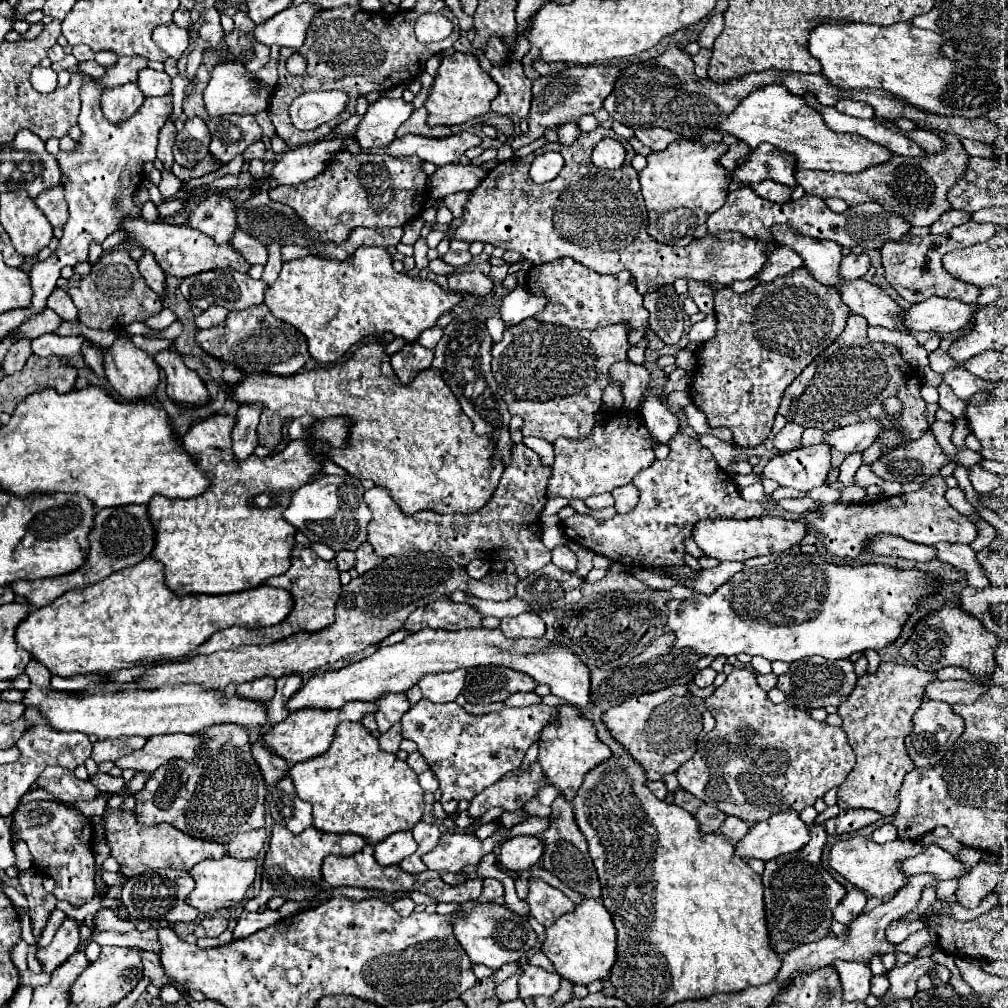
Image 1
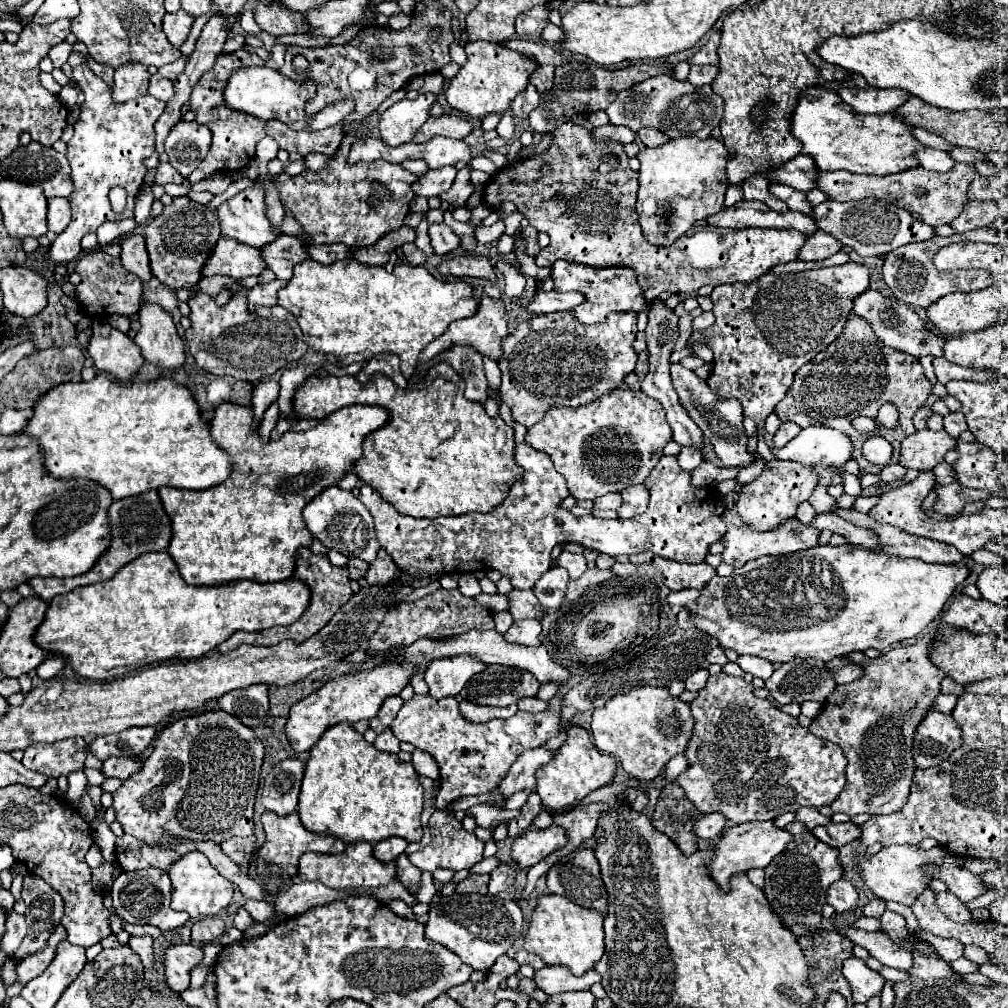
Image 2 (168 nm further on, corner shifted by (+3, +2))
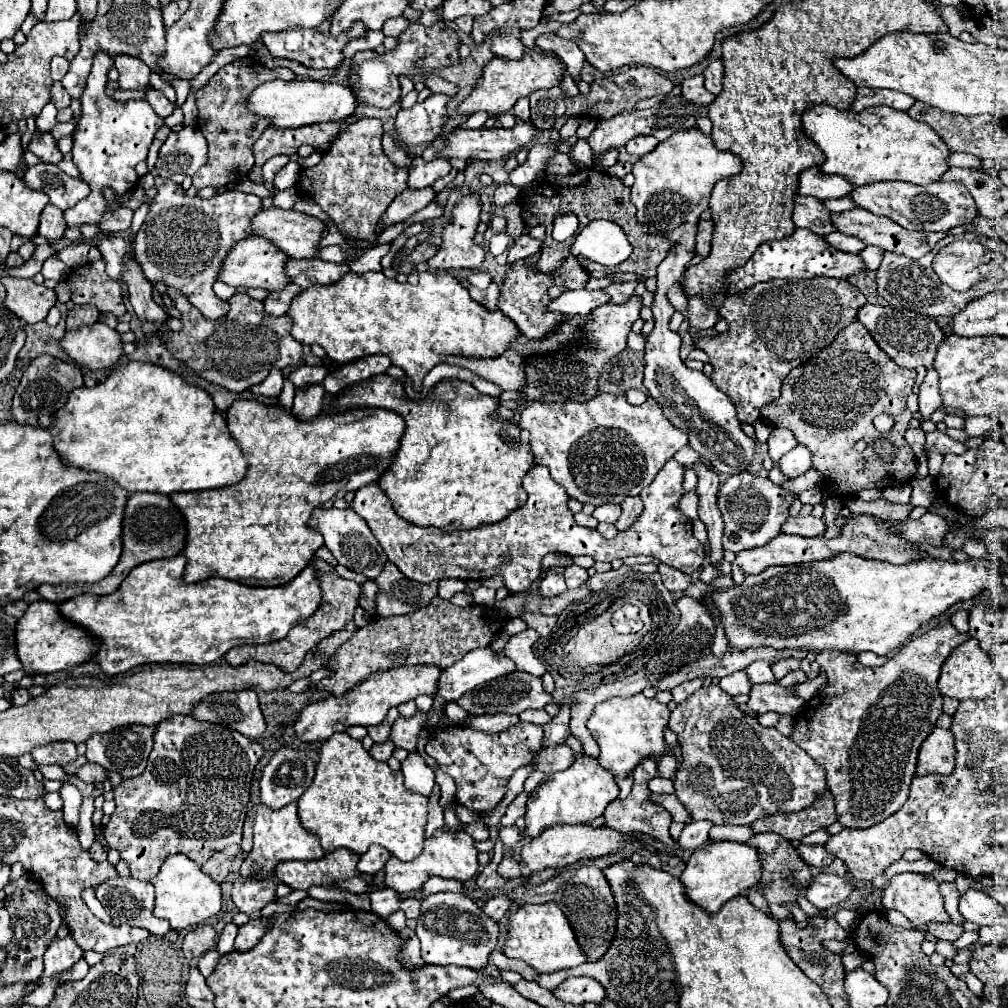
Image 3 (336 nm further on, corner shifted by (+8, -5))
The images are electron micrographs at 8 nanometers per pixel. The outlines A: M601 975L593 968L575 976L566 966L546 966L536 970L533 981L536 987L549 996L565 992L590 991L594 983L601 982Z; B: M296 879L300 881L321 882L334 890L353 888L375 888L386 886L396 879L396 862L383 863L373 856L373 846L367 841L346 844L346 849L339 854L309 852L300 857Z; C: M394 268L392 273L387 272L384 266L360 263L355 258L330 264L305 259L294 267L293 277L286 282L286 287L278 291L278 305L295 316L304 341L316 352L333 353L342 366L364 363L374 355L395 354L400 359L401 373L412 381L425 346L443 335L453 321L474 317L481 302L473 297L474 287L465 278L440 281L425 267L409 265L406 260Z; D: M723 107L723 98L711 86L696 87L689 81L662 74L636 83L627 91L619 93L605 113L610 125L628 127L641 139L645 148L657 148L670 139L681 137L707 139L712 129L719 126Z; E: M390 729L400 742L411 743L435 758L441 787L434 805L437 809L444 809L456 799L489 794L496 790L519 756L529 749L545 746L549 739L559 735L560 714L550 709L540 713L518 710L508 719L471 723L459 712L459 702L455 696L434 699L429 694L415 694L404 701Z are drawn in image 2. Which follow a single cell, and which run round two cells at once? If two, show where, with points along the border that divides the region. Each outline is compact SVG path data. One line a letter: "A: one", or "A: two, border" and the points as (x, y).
A: one
B: one
C: one
D: two, border (635, 133), (641, 128), (649, 126), (664, 132), (670, 138)
E: one

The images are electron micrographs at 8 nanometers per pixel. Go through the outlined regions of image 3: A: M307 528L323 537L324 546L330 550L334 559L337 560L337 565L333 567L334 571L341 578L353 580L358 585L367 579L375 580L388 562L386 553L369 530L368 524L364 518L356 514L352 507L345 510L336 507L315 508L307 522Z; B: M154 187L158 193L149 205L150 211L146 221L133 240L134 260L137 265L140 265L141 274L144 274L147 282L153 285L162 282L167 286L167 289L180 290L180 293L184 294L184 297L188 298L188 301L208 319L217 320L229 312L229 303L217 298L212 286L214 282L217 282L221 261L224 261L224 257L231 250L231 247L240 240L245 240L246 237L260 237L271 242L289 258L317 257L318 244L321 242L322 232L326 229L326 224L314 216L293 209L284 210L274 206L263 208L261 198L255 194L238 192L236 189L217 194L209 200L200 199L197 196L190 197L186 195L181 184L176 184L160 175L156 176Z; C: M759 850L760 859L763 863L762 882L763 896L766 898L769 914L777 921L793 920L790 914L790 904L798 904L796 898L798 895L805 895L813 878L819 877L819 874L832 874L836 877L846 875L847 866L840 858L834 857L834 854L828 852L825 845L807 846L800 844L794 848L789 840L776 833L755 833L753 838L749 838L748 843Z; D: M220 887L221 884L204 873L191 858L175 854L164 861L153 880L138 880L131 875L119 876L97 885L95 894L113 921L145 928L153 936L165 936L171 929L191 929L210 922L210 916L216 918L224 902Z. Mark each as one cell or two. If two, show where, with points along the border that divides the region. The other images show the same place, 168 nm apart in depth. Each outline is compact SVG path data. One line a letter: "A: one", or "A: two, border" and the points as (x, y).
A: two, border (337, 564), (339, 563), (361, 573), (366, 579)
B: two, border (262, 207), (249, 220), (249, 236)
C: two, border (796, 848), (795, 851), (811, 865), (822, 866), (835, 859)
D: two, border (151, 880), (154, 889), (152, 911), (158, 917), (167, 919), (171, 928)

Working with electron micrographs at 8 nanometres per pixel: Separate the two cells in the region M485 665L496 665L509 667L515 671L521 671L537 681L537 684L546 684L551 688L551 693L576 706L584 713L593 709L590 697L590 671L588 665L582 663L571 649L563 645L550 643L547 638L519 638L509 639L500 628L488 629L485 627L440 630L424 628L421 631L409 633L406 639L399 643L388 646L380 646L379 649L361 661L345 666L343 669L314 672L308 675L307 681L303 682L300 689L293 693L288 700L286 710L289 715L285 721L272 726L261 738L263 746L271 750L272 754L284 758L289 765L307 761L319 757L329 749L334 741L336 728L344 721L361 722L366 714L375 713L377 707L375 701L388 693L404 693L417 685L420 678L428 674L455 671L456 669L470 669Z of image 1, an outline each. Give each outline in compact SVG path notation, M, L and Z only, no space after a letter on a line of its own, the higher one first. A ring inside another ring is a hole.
M485 627L440 630L424 628L409 633L406 639L379 649L361 661L343 669L314 672L308 675L300 689L288 700L286 710L294 713L300 709L340 709L350 701L375 702L388 693L404 693L417 685L420 678L428 674L470 669L485 665L509 667L521 671L537 681L546 684L551 693L576 706L584 713L593 709L590 697L590 671L571 649L550 643L547 638L509 639L500 628Z
M350 701L340 709L322 711L321 709L300 709L289 713L285 721L272 726L261 738L263 746L272 754L284 758L289 765L319 757L329 749L334 741L336 728L344 721L361 722L366 714L375 713L375 702Z

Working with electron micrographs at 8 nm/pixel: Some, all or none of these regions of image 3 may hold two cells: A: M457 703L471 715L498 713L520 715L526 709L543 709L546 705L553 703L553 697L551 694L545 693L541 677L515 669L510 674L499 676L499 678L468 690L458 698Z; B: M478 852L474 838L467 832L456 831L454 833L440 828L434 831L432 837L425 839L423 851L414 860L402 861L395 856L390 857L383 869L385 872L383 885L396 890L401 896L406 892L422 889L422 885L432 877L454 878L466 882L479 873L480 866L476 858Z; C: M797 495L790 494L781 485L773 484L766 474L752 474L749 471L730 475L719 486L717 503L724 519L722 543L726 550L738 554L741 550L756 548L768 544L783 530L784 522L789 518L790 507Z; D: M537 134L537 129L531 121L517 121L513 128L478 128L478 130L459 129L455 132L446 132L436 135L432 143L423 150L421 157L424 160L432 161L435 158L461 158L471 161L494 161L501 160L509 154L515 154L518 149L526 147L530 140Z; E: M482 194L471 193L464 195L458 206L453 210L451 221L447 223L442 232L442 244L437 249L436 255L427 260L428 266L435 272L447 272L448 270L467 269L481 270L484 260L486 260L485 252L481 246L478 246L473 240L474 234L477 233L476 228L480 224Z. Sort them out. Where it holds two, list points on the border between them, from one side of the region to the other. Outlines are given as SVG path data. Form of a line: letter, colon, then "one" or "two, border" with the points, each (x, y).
A: one
B: one
C: one
D: one
E: one

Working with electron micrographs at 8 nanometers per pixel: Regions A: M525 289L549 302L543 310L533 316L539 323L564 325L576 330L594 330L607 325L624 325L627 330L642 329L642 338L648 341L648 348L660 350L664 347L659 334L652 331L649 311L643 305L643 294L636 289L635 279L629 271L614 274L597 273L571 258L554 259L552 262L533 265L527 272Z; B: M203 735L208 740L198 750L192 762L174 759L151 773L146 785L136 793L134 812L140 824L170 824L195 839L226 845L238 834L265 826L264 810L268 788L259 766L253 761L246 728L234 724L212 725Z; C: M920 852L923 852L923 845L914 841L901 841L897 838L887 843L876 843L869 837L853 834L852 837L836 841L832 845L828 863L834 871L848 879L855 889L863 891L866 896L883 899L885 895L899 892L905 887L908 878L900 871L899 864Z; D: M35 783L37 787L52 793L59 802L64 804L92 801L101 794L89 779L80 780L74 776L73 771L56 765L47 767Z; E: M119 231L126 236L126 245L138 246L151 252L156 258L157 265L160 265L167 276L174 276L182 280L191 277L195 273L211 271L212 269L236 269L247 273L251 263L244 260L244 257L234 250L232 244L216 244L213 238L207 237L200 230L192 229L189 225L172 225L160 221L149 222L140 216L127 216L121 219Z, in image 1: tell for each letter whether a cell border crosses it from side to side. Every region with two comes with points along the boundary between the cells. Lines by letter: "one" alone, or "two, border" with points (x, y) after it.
A: one
B: one
C: one
D: one
E: one

